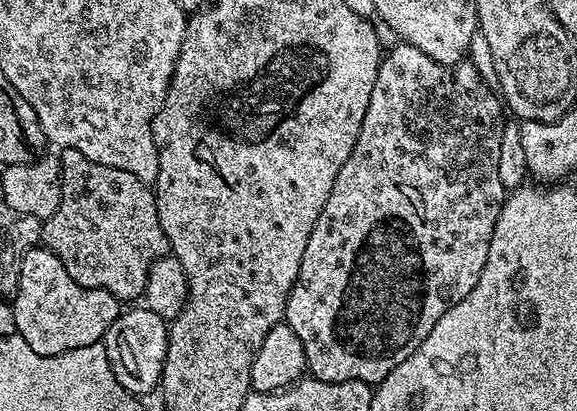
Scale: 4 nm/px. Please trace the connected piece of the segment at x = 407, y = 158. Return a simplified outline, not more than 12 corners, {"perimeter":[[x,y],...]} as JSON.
{"perimeter":[[384,52],[284,322],[381,383],[475,289],[507,115]]}

